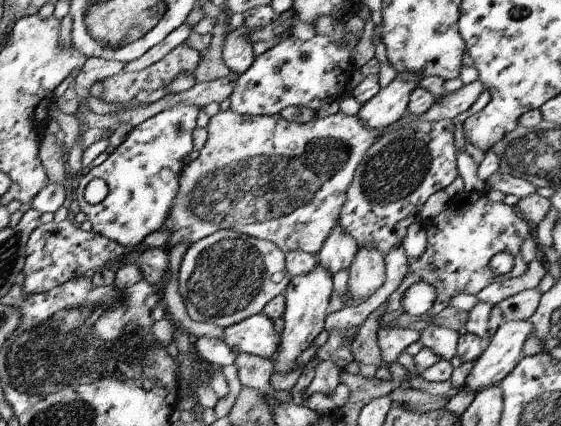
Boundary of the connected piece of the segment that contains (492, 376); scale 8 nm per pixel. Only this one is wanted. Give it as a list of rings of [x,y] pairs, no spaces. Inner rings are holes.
[[[512,320],[499,327],[490,344],[475,361],[464,386],[476,393],[499,384],[522,361],[525,339],[533,334],[533,324]]]

